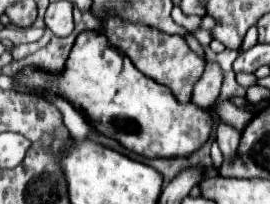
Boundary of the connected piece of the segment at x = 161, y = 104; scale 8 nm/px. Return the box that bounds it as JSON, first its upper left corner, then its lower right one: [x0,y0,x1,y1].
[16,29,216,157]

